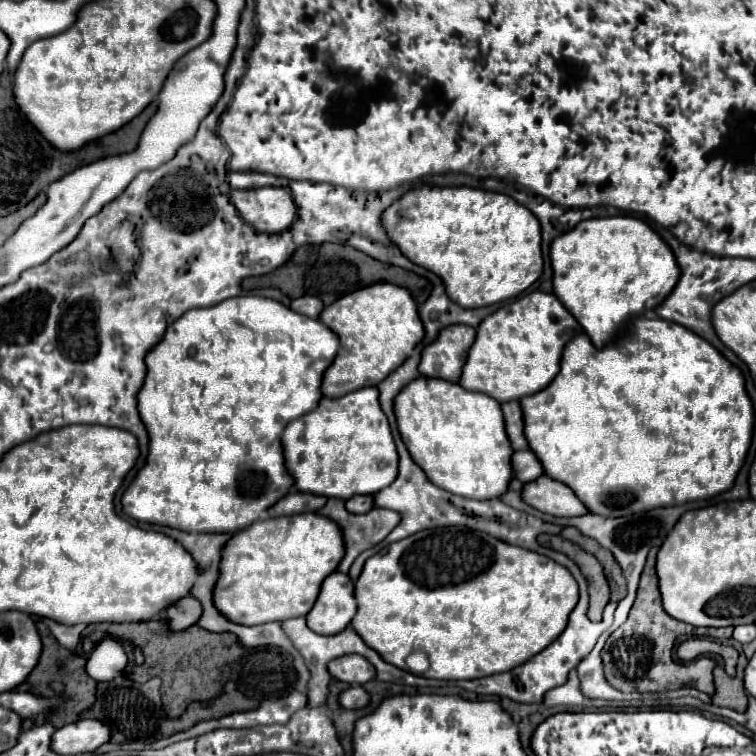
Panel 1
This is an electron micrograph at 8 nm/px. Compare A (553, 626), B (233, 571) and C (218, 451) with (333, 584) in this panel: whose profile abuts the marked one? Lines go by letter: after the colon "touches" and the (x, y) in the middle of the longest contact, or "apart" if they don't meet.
A: touches (356, 603)
B: touches (319, 591)
C: apart

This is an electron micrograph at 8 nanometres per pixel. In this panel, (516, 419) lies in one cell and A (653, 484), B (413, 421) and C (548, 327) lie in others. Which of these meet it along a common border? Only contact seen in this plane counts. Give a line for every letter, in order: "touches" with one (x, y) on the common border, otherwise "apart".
A: touches (524, 425)
B: touches (505, 428)
C: touches (510, 400)

